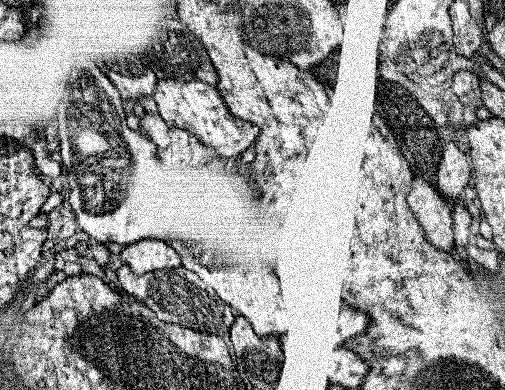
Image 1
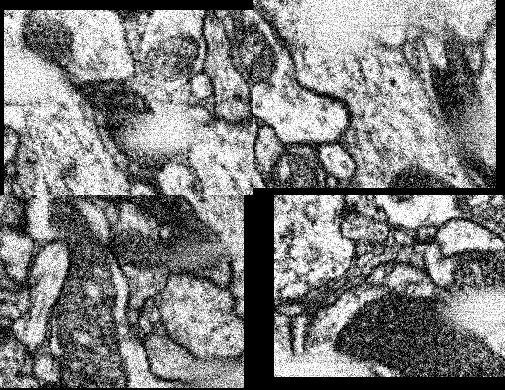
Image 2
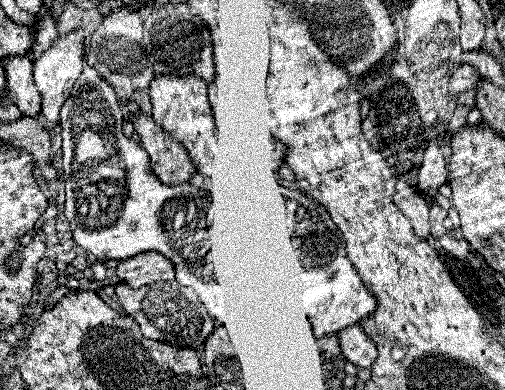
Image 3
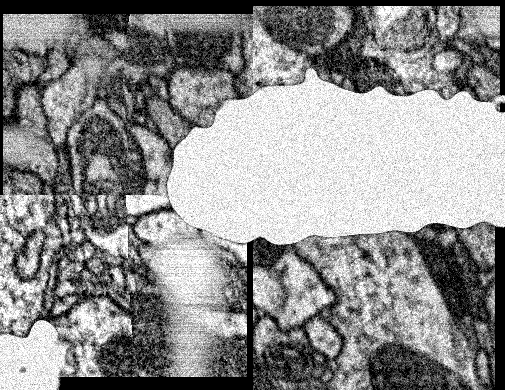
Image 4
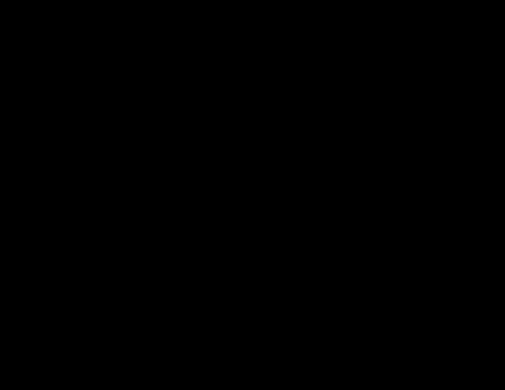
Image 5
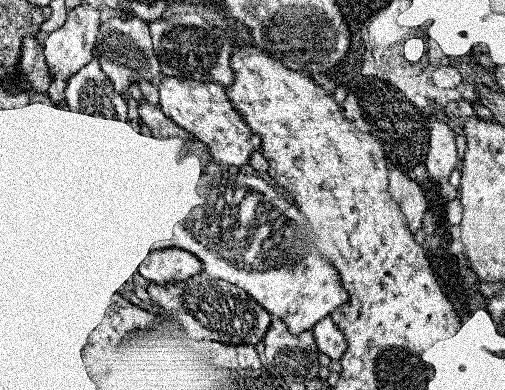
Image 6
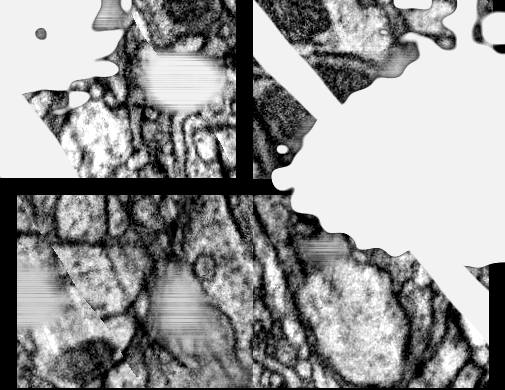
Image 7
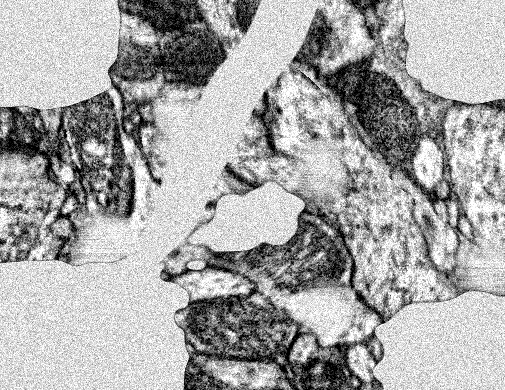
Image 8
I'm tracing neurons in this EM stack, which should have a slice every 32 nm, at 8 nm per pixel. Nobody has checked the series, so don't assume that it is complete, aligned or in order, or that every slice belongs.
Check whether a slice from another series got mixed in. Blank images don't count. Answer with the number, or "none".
7

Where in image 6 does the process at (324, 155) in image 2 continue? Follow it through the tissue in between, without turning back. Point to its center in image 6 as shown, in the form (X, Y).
(329, 340)

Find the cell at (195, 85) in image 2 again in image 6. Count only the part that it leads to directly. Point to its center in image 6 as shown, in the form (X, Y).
(445, 78)

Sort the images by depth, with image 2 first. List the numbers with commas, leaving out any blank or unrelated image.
2, 8, 1, 3, 4, 6

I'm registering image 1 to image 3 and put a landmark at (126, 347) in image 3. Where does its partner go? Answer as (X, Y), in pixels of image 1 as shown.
(139, 333)

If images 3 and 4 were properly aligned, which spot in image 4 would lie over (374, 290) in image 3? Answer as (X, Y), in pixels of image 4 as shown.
(333, 286)

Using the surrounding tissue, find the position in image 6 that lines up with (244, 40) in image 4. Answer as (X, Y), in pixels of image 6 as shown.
(232, 57)

